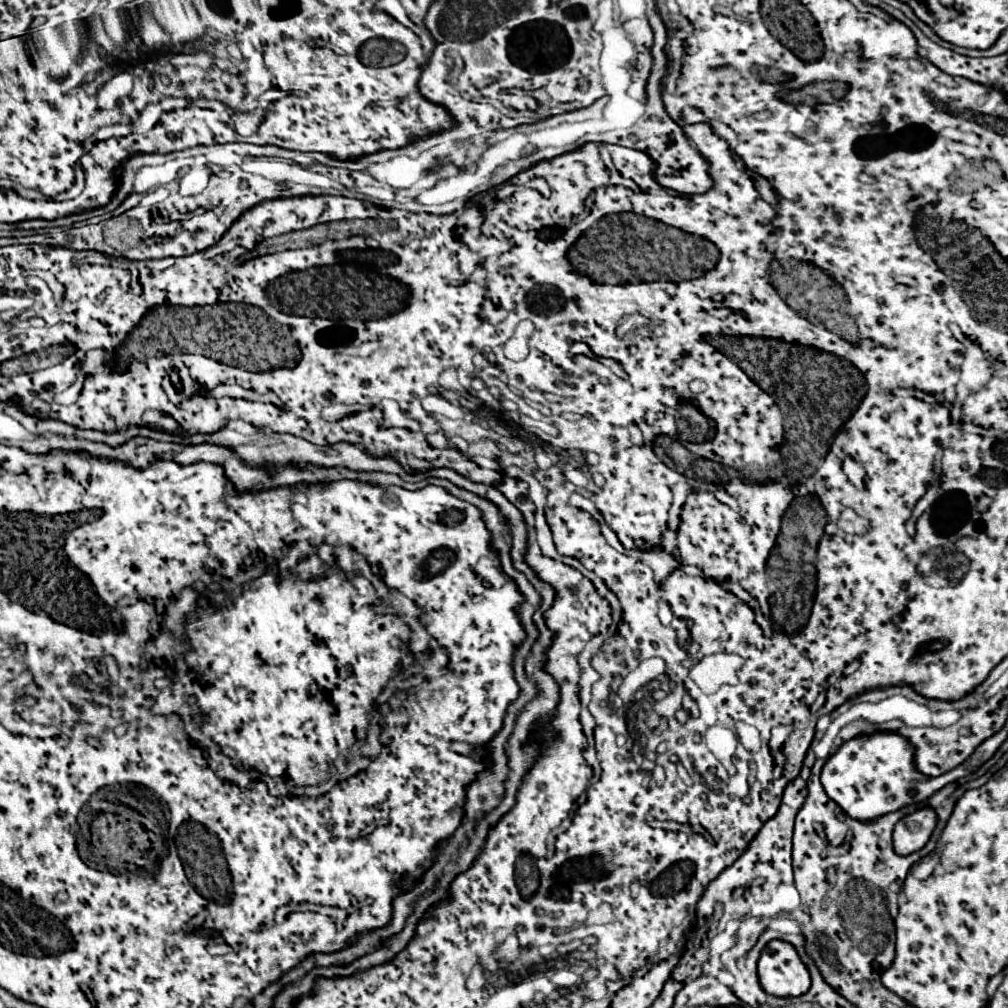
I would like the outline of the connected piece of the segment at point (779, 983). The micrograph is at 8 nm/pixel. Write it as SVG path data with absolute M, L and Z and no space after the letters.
M772 940L758 962L762 988L772 996L800 996L810 990L810 974L796 948L784 940Z

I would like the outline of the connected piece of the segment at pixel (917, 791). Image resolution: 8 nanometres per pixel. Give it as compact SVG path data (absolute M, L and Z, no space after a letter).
M898 732L862 734L844 742L822 768L822 786L826 794L852 818L872 820L888 812L896 812L908 804L924 802L934 792L954 782L956 770L930 778L918 772L914 762L914 746Z

